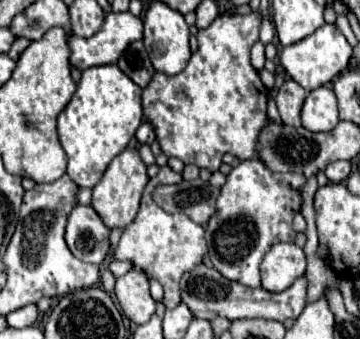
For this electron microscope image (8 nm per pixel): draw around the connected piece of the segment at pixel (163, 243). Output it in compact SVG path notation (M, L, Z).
M163 166L159 170L159 174L149 180L149 184L143 192L143 198L141 198L141 208L139 208L135 220L123 230L123 236L115 250L117 260L129 260L135 264L137 270L141 270L149 276L155 276L161 282L161 286L165 290L163 302L167 308L173 308L181 302L181 292L179 292L181 276L185 272L197 268L203 262L203 256L207 254L203 228L185 214L169 214L169 212L161 210L151 198L153 190L159 184L177 184L181 180L183 180L181 174L173 172L169 166Z

